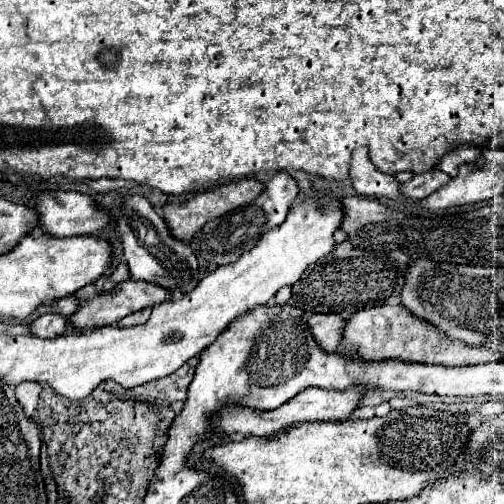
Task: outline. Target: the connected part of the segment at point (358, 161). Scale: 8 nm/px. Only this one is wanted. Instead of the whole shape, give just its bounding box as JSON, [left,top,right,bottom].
[350,148,404,202]

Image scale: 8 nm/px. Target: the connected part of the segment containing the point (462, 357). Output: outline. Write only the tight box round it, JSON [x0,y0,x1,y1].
[344,304,502,366]

